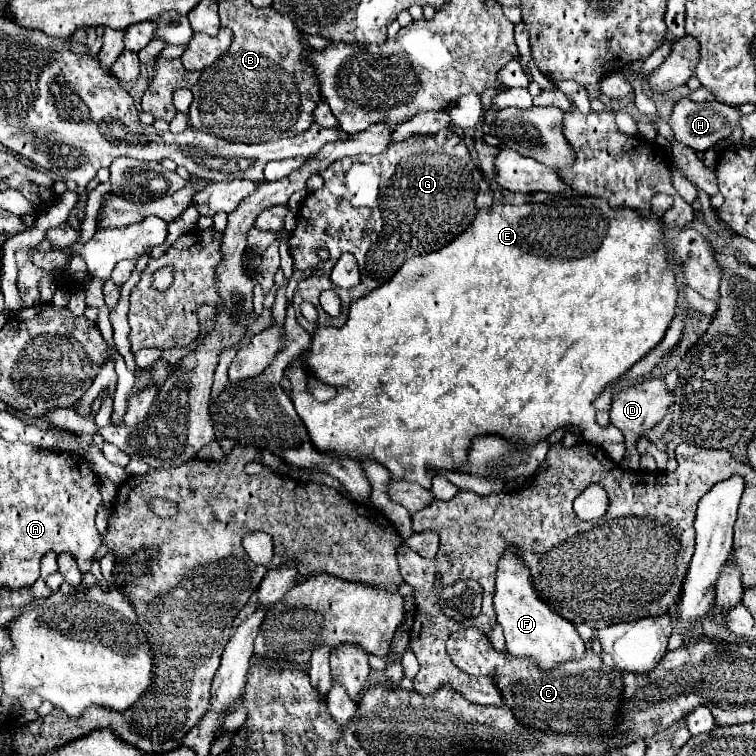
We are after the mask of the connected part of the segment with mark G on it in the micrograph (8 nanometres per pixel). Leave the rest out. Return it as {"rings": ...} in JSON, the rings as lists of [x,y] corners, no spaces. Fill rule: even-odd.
{"rings":[[[446,128],[440,130],[438,134],[432,134],[432,136],[416,136],[416,138],[410,138],[406,142],[392,142],[382,154],[376,154],[376,156],[348,156],[348,158],[336,160],[330,168],[326,168],[322,172],[322,178],[324,178],[324,186],[320,190],[316,190],[316,192],[310,192],[304,198],[302,208],[298,212],[298,226],[290,236],[290,252],[292,252],[296,268],[300,272],[304,272],[310,266],[318,266],[320,268],[320,276],[304,276],[298,282],[298,288],[296,288],[294,300],[292,300],[298,324],[304,330],[308,330],[310,334],[314,332],[316,326],[322,326],[322,324],[324,326],[342,326],[346,322],[346,318],[348,318],[348,306],[350,306],[352,300],[358,300],[358,298],[366,296],[368,292],[372,292],[374,288],[378,288],[384,282],[388,282],[408,258],[440,250],[440,246],[438,246],[438,230],[428,228],[428,224],[432,224],[436,220],[438,222],[452,220],[452,230],[462,232],[474,222],[476,214],[482,208],[492,206],[492,188],[484,180],[480,168],[474,164],[464,138],[458,136],[456,132],[446,130]],[[318,248],[326,248],[330,258],[322,260],[316,254]],[[344,252],[354,254],[356,260],[358,260],[360,276],[362,276],[358,288],[344,290],[344,288],[338,288],[330,280],[330,272],[332,272],[334,264],[338,262],[338,258]],[[322,290],[338,292],[338,296],[342,300],[342,312],[336,318],[328,316],[322,310],[322,306],[318,302],[318,296],[320,296]],[[304,300],[308,300],[308,302],[312,302],[316,306],[316,310],[318,310],[318,320],[316,322],[308,322],[302,316],[300,304]]]}

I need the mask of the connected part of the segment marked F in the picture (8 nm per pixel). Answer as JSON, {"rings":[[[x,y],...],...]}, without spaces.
{"rings":[[[508,550],[502,556],[496,572],[496,594],[494,594],[494,610],[498,616],[498,624],[504,630],[508,652],[516,658],[532,658],[540,670],[552,670],[558,664],[568,660],[584,658],[586,644],[576,632],[574,624],[556,614],[548,604],[544,604],[530,582],[530,570],[518,560],[516,550]]]}

